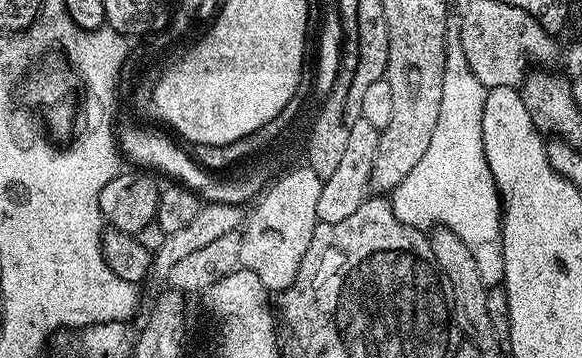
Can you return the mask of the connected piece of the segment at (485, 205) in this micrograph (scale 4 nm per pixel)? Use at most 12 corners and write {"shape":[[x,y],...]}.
{"shape":[[448,24],[441,115],[389,200],[453,231],[503,280],[503,207],[481,139],[487,90]]}

